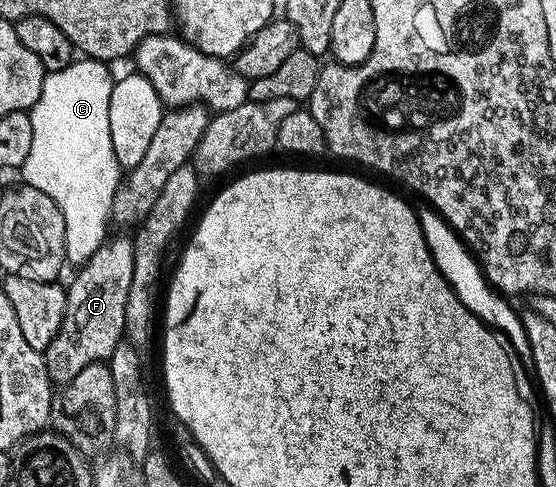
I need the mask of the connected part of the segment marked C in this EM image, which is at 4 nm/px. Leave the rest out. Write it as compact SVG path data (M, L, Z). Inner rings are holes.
M76 59L64 69L45 76L42 95L38 95L30 110L34 127L30 155L26 155L26 163L18 170L19 176L24 176L21 177L23 184L50 195L58 211L62 211L62 219L66 223L64 256L67 264L73 267L87 263L90 255L94 255L94 251L98 251L98 247L109 236L108 225L110 226L114 195L122 180L122 170L114 155L114 143L110 143L110 95L114 76L108 69L111 68L103 61Z

